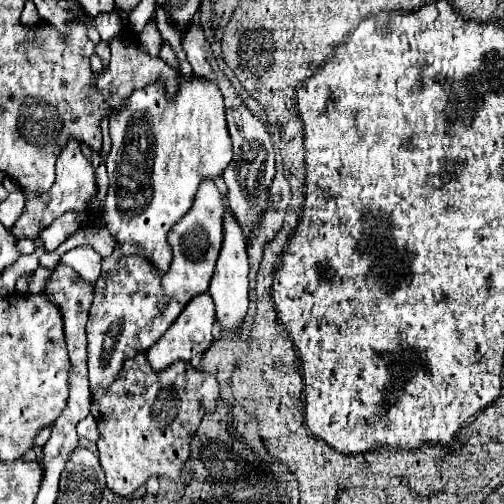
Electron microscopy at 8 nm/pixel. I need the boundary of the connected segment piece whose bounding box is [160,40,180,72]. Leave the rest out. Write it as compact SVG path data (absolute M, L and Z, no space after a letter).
M164 40L164 48L160 48L160 58L166 60L166 64L172 64L172 68L176 68L180 72L180 62L174 56L174 50L172 50L172 46L166 40Z

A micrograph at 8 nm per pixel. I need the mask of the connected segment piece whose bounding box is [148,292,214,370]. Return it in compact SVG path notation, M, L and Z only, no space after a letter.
M202 292L200 296L194 296L190 304L180 312L180 316L172 322L172 328L164 332L164 336L148 350L148 362L154 370L164 370L176 360L192 360L194 354L202 354L214 340L212 336L212 324L214 324L214 304L212 296L208 292Z

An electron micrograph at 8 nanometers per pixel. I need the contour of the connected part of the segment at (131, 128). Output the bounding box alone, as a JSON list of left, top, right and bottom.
[102,72,232,272]

